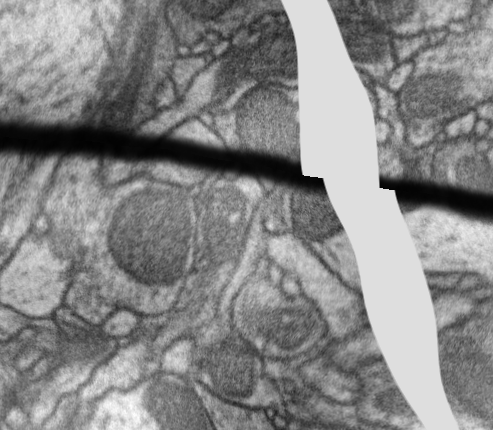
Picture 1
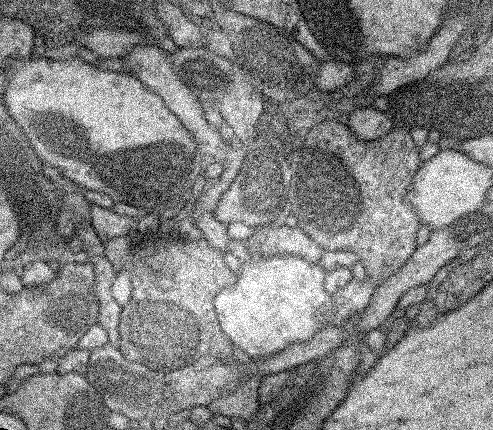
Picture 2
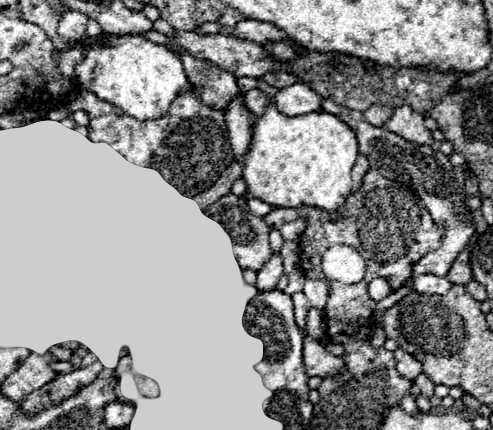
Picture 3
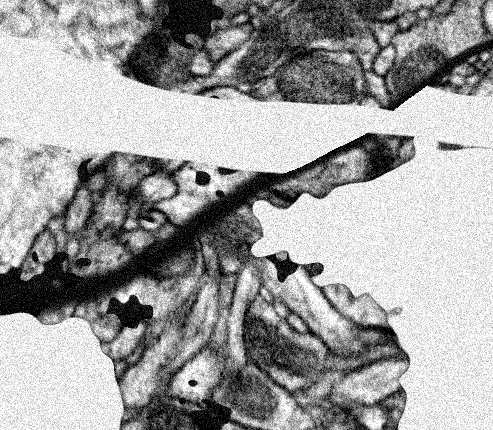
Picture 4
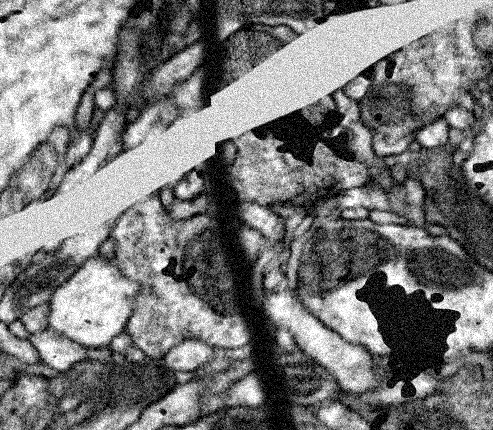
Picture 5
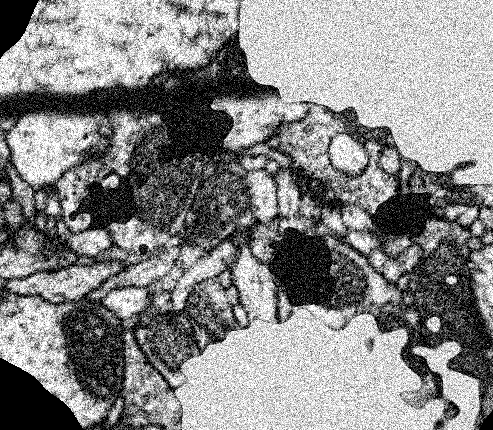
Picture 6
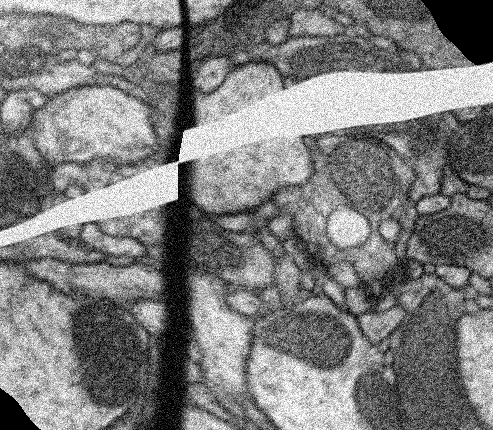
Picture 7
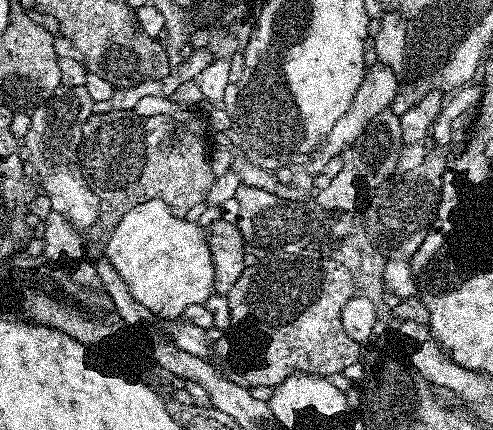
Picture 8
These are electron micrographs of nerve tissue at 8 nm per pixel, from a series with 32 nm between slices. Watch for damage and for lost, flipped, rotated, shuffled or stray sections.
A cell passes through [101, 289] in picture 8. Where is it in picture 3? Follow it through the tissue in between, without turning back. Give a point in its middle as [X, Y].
[377, 115]

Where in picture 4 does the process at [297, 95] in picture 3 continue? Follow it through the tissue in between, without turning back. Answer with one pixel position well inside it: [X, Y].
[160, 186]

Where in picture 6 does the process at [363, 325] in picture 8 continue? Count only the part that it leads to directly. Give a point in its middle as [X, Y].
[95, 243]

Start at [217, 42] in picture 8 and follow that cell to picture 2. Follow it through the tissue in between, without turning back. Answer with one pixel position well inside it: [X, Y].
[75, 203]

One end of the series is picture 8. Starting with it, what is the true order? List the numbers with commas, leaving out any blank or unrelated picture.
8, 2, 5, 1, 6, 4, 7, 3

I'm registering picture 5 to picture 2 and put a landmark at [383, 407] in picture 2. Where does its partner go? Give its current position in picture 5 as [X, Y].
[76, 27]

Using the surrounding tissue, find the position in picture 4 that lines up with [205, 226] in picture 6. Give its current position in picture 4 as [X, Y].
[224, 253]

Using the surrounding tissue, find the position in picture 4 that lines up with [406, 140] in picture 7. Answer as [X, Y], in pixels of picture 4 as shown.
[322, 33]

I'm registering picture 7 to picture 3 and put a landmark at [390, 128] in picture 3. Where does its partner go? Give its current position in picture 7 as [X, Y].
[296, 36]

